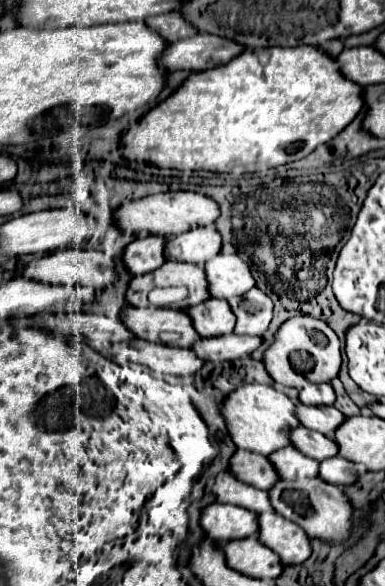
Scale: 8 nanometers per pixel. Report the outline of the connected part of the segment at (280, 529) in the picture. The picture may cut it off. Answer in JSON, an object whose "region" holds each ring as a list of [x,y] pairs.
{"region":[[[277,513],[259,515],[259,541],[273,549],[283,563],[303,563],[311,555],[307,533]]]}

